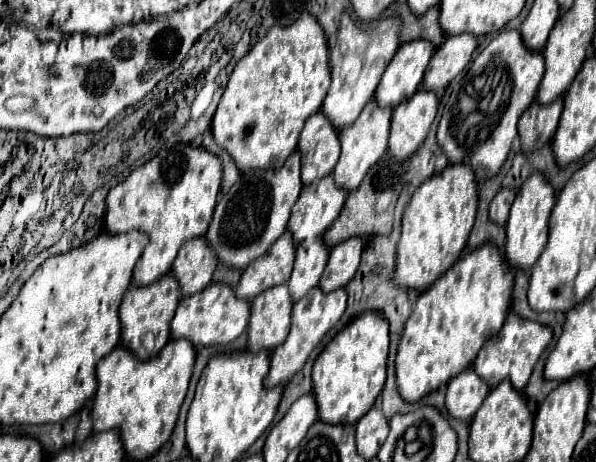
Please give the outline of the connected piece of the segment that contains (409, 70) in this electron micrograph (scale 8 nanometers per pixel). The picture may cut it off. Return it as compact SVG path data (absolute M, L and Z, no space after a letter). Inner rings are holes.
M413 40L399 46L395 60L383 72L375 100L383 108L395 108L395 104L413 96L421 84L423 72L435 52L435 46L427 40Z

